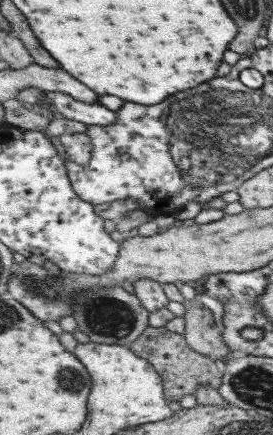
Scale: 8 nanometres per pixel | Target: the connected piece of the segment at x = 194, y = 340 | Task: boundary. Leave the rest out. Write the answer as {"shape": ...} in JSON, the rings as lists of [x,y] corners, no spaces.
{"shape":[[[195,302],[193,307],[187,310],[186,320],[186,338],[188,344],[197,352],[201,352],[205,356],[213,357],[220,365],[227,362],[227,358],[237,355],[225,341],[224,330],[217,327],[217,320],[213,316],[213,312],[201,303]]]}

